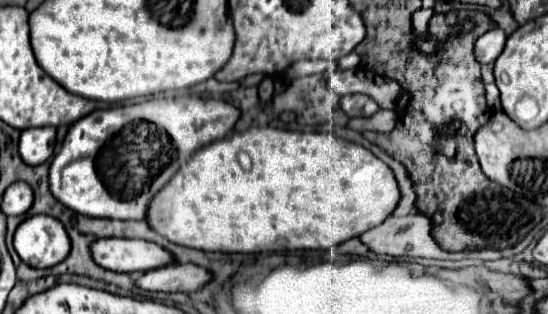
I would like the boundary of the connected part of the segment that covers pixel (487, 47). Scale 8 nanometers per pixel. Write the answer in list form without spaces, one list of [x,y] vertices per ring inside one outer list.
[[[495,27],[491,31],[487,31],[485,35],[481,35],[477,41],[475,41],[475,59],[483,65],[483,63],[493,63],[503,47],[505,47],[505,41],[507,41],[507,35]]]

